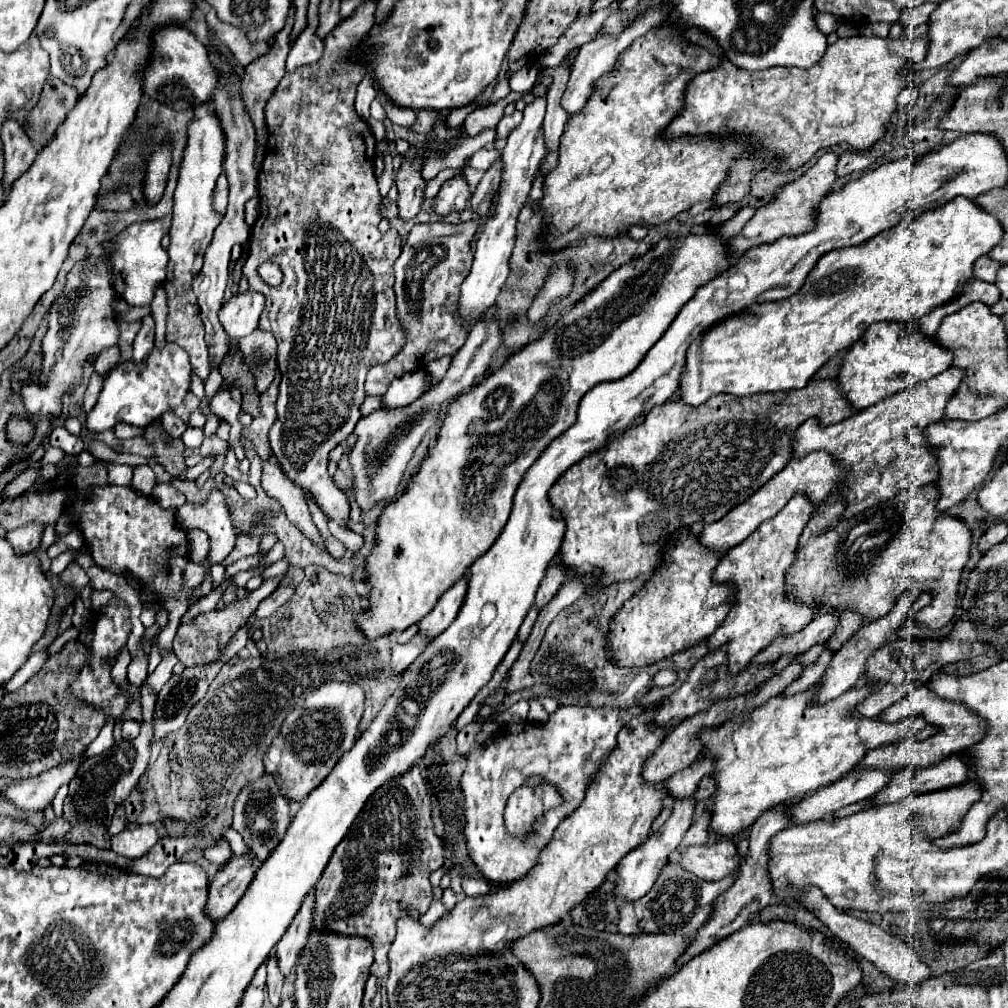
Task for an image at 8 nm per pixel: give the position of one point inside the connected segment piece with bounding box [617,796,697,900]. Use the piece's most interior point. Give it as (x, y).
(638, 871)

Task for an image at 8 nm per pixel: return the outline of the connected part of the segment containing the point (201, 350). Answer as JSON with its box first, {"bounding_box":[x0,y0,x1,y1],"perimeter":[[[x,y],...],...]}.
{"bounding_box":[165,104,223,380],"perimeter":[[[209,104],[195,108],[195,120],[189,124],[189,142],[183,154],[179,180],[175,188],[175,206],[173,206],[173,224],[171,224],[171,246],[169,246],[169,276],[165,280],[169,318],[167,318],[167,340],[179,344],[191,358],[193,370],[201,380],[209,374],[207,362],[207,344],[203,322],[199,316],[199,306],[195,304],[195,294],[191,284],[203,266],[203,254],[211,244],[213,232],[219,226],[221,214],[211,208],[211,196],[219,174],[223,172],[223,132],[219,120],[211,112]]]}

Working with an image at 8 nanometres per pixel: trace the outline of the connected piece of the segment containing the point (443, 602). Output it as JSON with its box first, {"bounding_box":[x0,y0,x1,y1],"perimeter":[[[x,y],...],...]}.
{"bounding_box":[421,576,467,638],"perimeter":[[[463,576],[459,582],[455,582],[435,604],[435,608],[421,620],[421,632],[427,632],[427,636],[435,638],[439,636],[457,616],[463,600],[467,594],[467,576]]]}

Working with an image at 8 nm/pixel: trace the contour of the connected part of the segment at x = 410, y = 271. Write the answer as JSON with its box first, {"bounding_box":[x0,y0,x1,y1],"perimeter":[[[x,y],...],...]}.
{"bounding_box":[367,162,501,394],"perimeter":[[[495,162],[479,182],[469,206],[477,212],[477,218],[459,224],[415,224],[407,236],[401,256],[395,262],[395,294],[397,294],[397,312],[407,328],[407,344],[399,356],[393,356],[387,364],[371,368],[367,374],[367,394],[385,394],[389,384],[413,370],[423,368],[431,360],[437,360],[445,354],[453,356],[465,342],[469,334],[469,324],[459,314],[459,296],[461,284],[465,282],[473,250],[471,240],[479,224],[487,218],[487,212],[493,206],[497,188],[501,182],[501,162]]]}

